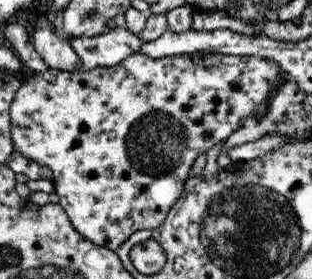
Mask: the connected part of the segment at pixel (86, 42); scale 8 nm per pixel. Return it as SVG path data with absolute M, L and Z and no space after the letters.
M119 27L104 35L73 39L69 43L80 59L82 72L118 65L126 57L138 53L144 45L140 35Z

